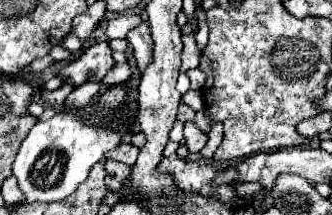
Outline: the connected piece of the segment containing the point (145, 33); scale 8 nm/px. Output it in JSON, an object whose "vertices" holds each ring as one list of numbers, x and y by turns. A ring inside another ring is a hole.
{"vertices":[[141,22,133,30,129,30,127,40,133,48,137,68,139,68,139,72,143,72,145,66,151,62,151,50,153,50,153,40,151,40,151,32,149,32,147,22]]}

